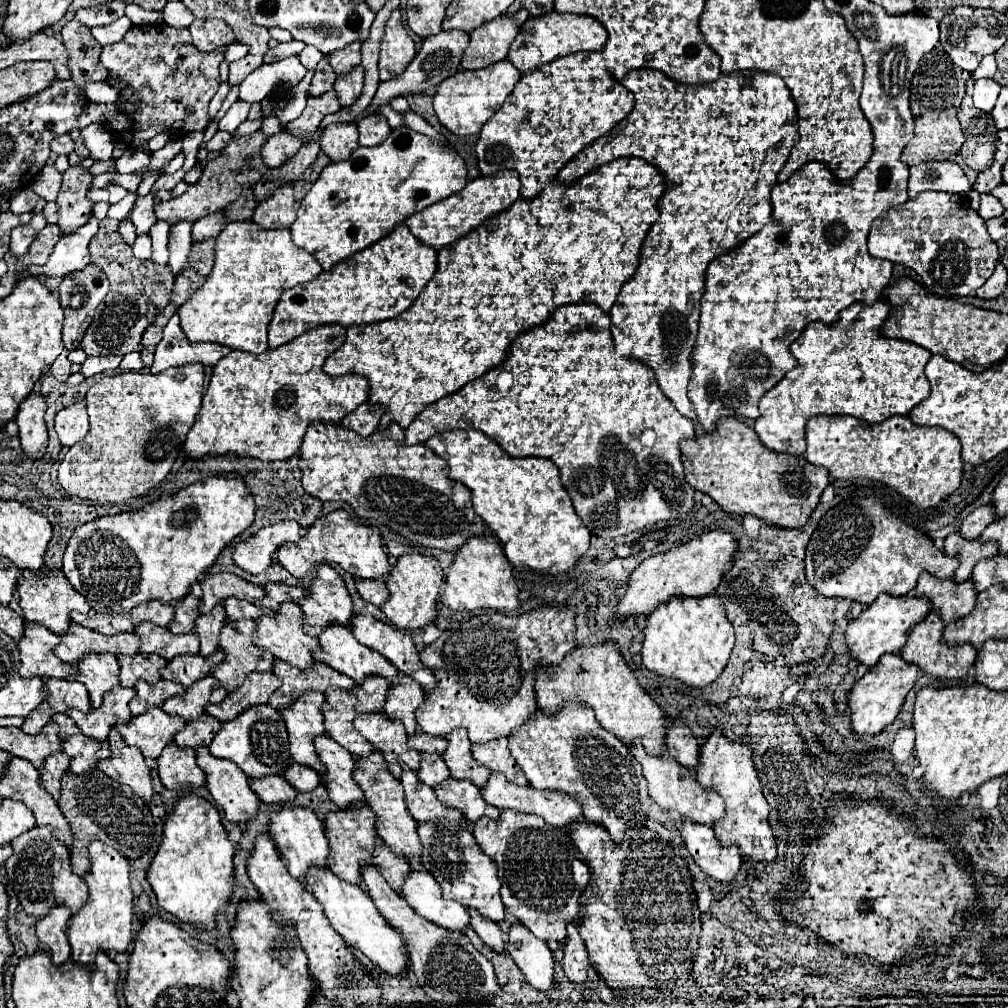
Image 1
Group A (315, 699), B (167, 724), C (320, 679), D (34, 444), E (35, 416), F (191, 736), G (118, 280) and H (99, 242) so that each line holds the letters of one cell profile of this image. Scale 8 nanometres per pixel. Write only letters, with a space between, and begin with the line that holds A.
A
B
C
D E
F
G H

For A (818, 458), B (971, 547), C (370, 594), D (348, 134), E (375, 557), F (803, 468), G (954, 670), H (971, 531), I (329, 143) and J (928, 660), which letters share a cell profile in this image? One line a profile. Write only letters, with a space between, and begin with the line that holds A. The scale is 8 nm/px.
A
B
C
D I
E
F
G J
H

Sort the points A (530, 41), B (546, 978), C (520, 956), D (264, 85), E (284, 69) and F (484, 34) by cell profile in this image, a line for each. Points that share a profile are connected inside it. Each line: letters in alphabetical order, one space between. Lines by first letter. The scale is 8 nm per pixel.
A
B C
D E
F

